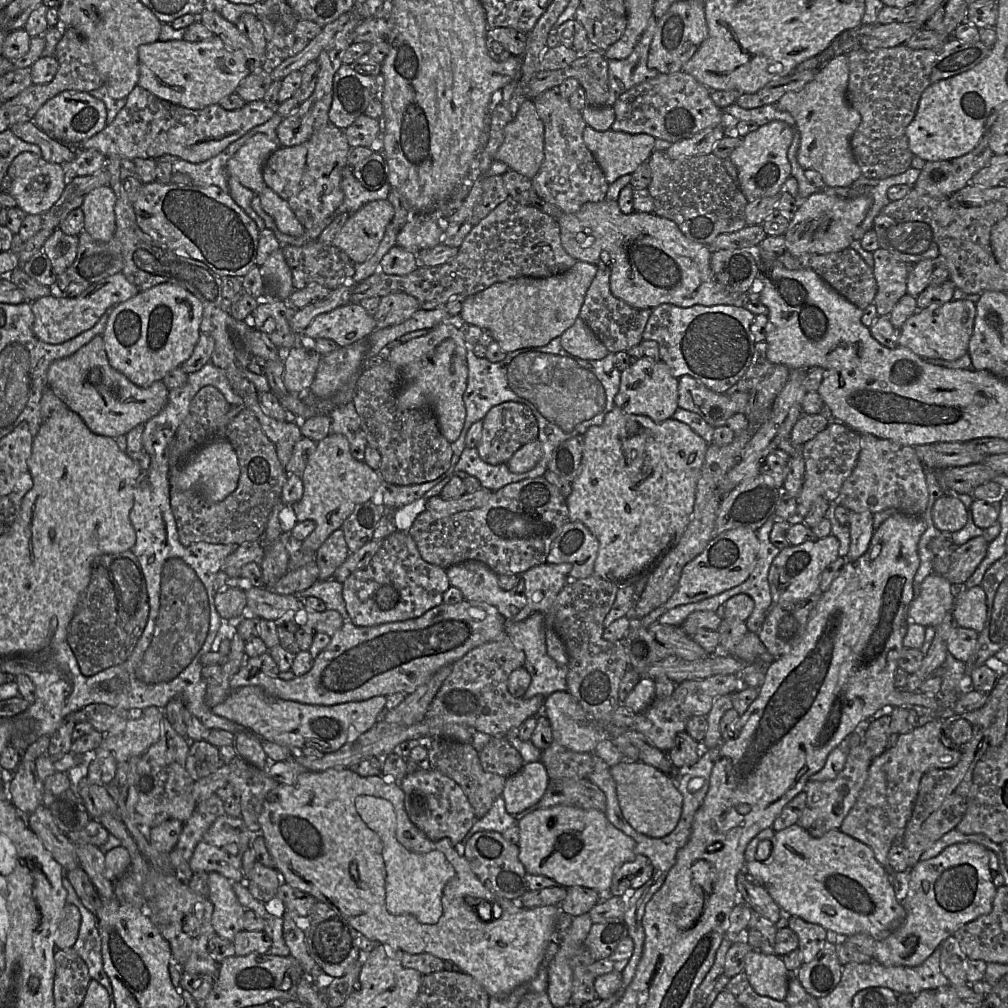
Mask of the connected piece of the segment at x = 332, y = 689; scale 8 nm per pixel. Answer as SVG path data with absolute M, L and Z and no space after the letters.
M463 599L456 604L443 603L420 617L405 621L367 627L344 622L305 675L288 681L269 676L258 672L257 668L251 669L244 653L242 666L231 679L230 688L260 686L278 699L324 706L394 693L408 695L425 684L440 668L454 664L473 648L503 640L507 636L504 620L493 605Z

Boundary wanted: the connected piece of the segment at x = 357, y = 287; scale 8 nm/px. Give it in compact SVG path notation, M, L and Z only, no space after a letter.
M508 195L502 203L472 227L453 259L438 266L417 267L404 276L377 271L359 283L350 281L353 284L350 302L359 303L365 298L381 298L402 292L415 297L420 309L433 310L444 306L455 296L466 298L487 289L494 283L522 276L545 278L561 274L577 261L561 244L560 226L556 218L535 206L523 206Z

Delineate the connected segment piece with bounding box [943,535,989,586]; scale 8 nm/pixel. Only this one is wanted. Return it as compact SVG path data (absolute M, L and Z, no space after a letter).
M983 535L958 546L952 556L948 572L943 575L953 586L964 586L987 554L989 542Z

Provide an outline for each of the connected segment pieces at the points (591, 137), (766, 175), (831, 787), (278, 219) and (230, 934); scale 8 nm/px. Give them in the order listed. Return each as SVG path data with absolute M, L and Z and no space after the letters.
M587 125L583 140L611 184L648 162L656 138L649 134L629 134L611 129L599 132Z
M774 120L745 135L729 159L738 171L737 184L748 201L780 194L785 181L791 176L788 150L793 140L793 130L784 121Z
M864 743L850 747L847 750L847 758L844 768L833 780L812 781L808 780L805 785L806 804L798 820L813 837L821 837L830 830L840 829L840 826L849 811L854 806L868 777L873 756Z
M264 187L257 195L261 206L270 215L277 228L284 234L299 237L305 227L299 222L288 203L269 187Z
M218 872L208 873L209 896L214 905L212 924L218 935L233 941L235 935L243 930L245 908L240 904L232 882Z

